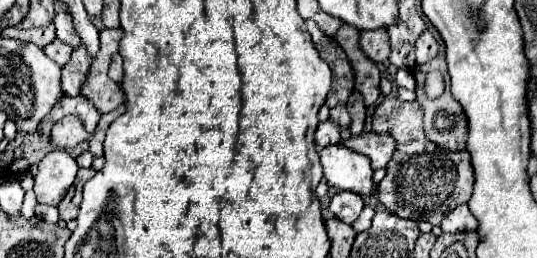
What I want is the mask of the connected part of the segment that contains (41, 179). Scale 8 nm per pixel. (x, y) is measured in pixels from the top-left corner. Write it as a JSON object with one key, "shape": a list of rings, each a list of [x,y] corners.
{"shape":[[[65,149],[47,153],[41,165],[37,167],[37,175],[35,175],[33,191],[35,191],[37,203],[59,205],[59,201],[65,197],[65,193],[75,181],[77,169],[79,167],[75,159]]]}

